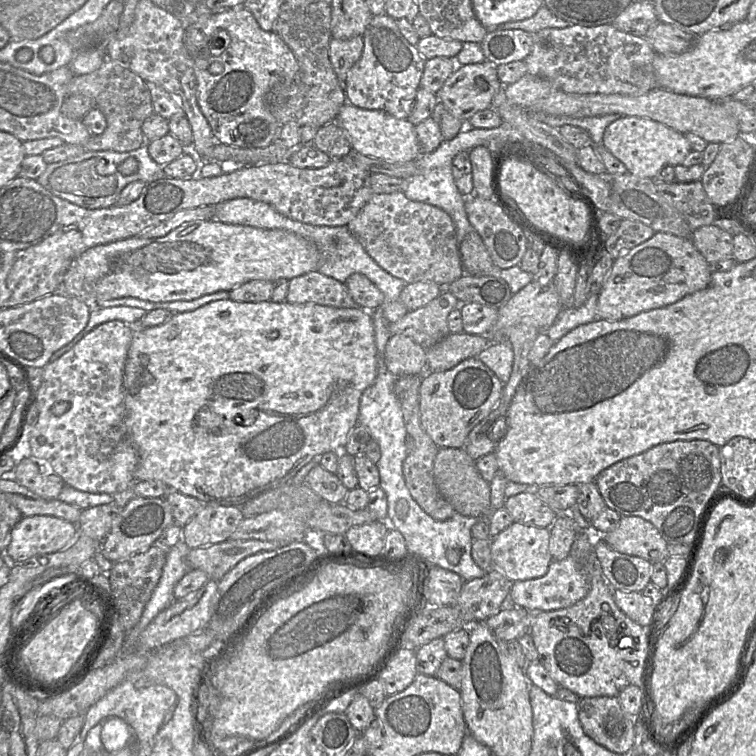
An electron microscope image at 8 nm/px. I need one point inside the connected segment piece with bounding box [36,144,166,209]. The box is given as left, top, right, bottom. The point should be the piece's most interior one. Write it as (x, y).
(91, 180)

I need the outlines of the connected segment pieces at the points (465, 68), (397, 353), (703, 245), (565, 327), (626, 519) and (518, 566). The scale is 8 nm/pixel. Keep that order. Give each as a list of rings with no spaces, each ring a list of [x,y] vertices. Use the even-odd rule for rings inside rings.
[[[485,60],[457,65],[436,96],[454,117],[468,121],[476,112],[491,108],[494,96],[502,86],[497,65]]]
[[[395,334],[385,348],[385,364],[396,376],[422,375],[427,369],[426,349],[410,337]]]
[[[715,225],[694,230],[692,242],[708,263],[733,258],[733,236]]]
[[[591,294],[580,307],[563,308],[555,322],[547,329],[546,334],[555,342],[574,328],[597,319],[598,294]]]
[[[622,516],[618,527],[602,536],[615,551],[641,557],[651,564],[664,564],[670,557],[668,542],[650,521],[639,516]]]
[[[514,521],[490,540],[493,569],[513,582],[544,576],[553,561],[550,552],[550,537],[549,528]]]

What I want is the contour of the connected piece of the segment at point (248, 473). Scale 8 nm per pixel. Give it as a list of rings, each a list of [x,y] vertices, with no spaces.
[[[230,299],[218,300],[210,302],[196,310],[174,314],[169,320],[158,326],[148,328],[134,327],[133,338],[129,347],[125,370],[124,370],[124,400],[125,400],[125,416],[126,426],[133,443],[135,444],[139,462],[134,471],[136,481],[140,480],[158,480],[163,482],[168,490],[174,490],[182,494],[192,496],[200,500],[202,503],[218,503],[220,505],[240,505],[247,500],[278,486],[291,484],[296,473],[306,464],[313,463],[313,466],[320,465],[320,457],[326,452],[340,452],[344,450],[347,438],[352,429],[359,423],[359,406],[360,398],[366,388],[373,384],[377,376],[377,360],[376,360],[376,343],[374,323],[371,313],[363,308],[336,308],[332,306],[319,305],[316,303],[290,303],[287,301],[273,302],[263,301],[258,303],[236,302]]]

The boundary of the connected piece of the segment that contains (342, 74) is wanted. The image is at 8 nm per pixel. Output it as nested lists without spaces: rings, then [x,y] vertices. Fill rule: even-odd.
[[[355,36],[348,39],[331,38],[329,58],[340,83],[343,84],[343,90],[347,73],[360,59],[363,47],[362,36]]]

